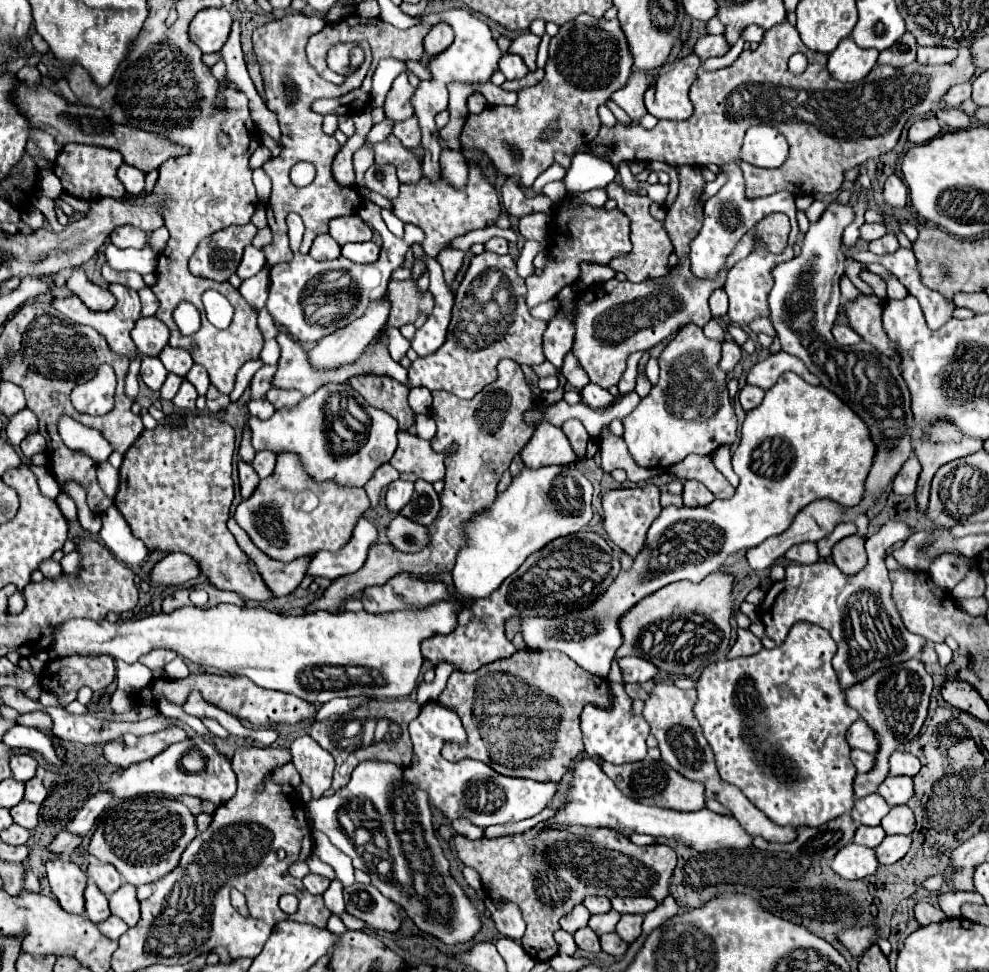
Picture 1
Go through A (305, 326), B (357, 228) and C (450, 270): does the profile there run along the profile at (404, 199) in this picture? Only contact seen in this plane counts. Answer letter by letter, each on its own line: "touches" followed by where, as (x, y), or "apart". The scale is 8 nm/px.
A: touches (420, 229)
B: apart
C: touches (440, 251)

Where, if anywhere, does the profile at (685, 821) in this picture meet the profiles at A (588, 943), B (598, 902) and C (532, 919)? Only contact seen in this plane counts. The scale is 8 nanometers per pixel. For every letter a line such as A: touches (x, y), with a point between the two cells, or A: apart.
A: apart
B: apart
C: touches (598, 826)

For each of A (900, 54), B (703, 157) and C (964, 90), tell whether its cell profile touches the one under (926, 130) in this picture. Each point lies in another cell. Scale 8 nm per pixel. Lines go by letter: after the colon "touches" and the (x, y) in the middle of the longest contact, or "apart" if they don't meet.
A: apart
B: touches (923, 115)
C: apart

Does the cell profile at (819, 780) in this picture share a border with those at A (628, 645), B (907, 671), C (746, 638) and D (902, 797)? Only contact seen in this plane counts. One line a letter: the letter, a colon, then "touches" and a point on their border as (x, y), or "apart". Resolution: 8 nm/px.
A: touches (710, 663)
B: touches (850, 706)
C: touches (743, 656)
D: apart

